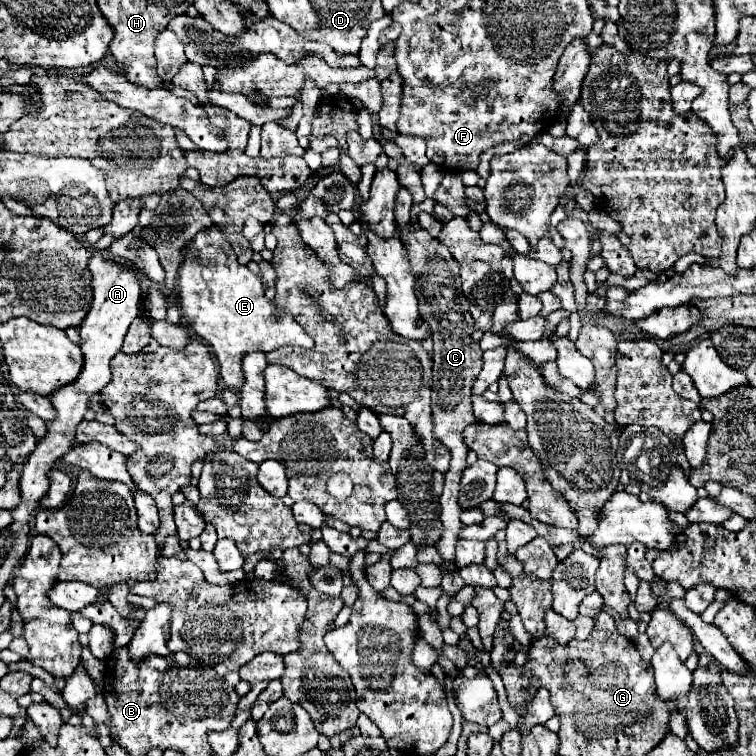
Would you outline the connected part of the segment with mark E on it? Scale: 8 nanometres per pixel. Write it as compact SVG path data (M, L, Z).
M217 226L199 232L187 246L185 262L179 268L179 300L185 326L213 346L221 378L233 390L243 386L241 362L245 354L255 350L267 354L281 346L313 348L313 338L305 334L291 314L275 314L277 306L263 294L263 280L237 262L231 244Z

